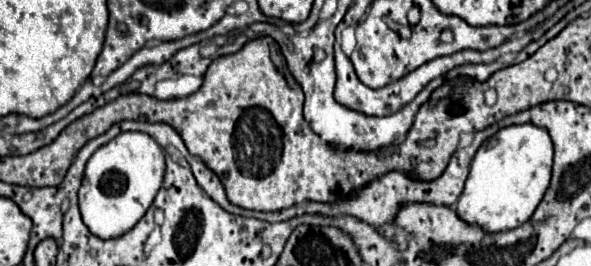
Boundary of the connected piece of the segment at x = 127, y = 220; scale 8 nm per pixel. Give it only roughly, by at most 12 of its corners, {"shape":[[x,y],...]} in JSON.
{"shape":[[122,132],[88,160],[78,208],[118,238],[150,208],[164,152]]}

